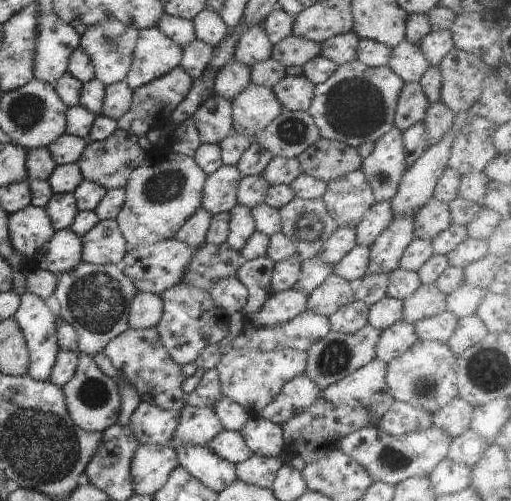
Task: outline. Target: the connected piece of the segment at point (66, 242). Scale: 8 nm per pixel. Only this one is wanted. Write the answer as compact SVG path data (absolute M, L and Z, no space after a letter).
M70 228L54 231L54 235L36 251L39 267L58 276L74 269L83 261L80 239Z

